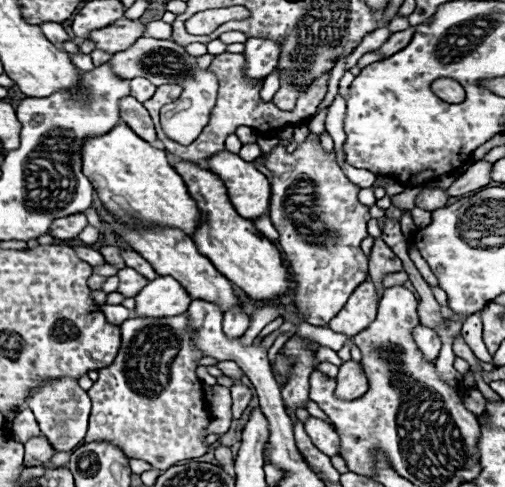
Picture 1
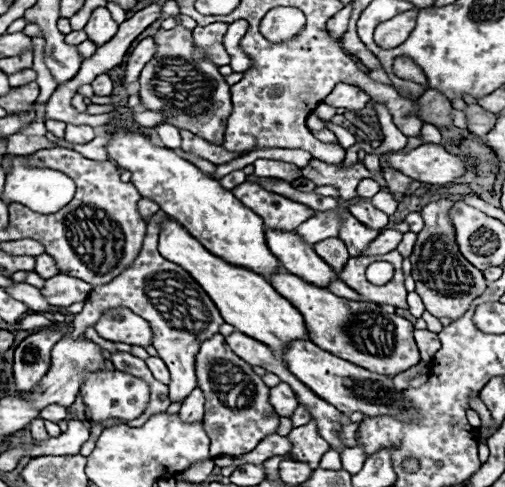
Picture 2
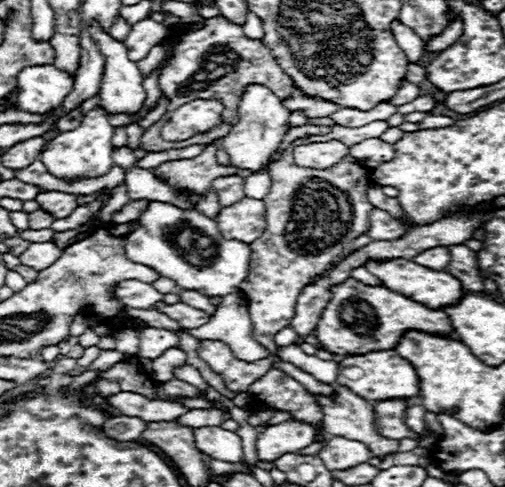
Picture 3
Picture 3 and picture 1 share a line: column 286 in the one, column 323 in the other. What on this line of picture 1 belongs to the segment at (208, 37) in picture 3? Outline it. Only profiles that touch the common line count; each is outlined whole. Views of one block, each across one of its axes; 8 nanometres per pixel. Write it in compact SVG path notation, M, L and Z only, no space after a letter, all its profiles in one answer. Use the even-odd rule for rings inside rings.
M218 54L214 56L210 68L216 78L218 78L218 100L216 100L216 106L210 114L210 122L208 126L204 128L204 132L190 144L190 146L180 146L178 142L172 142L170 138L164 136L162 128L158 126L158 112L164 104L168 102L174 102L176 96L180 96L182 92L182 86L172 86L172 84L164 84L164 86L158 86L156 88L156 94L148 100L148 112L156 124L156 134L158 134L158 140L164 142L166 150L174 156L178 156L180 160L188 160L188 162L194 162L194 164L200 164L198 160L208 160L212 154L216 154L216 150L224 150L224 140L226 136L230 136L232 132L236 132L238 126L250 126L250 128L258 128L260 132L264 134L270 134L266 130L282 130L286 128L286 124L304 124L302 120L306 120L308 116L312 116L318 108L318 104L322 102L324 94L326 94L326 86L328 86L328 74L324 74L322 78L314 80L304 92L302 96L298 98L298 104L292 112L278 112L278 108L272 104L272 102L260 102L260 88L262 88L262 82L252 82L248 80L242 70L244 70L244 56L242 54Z

